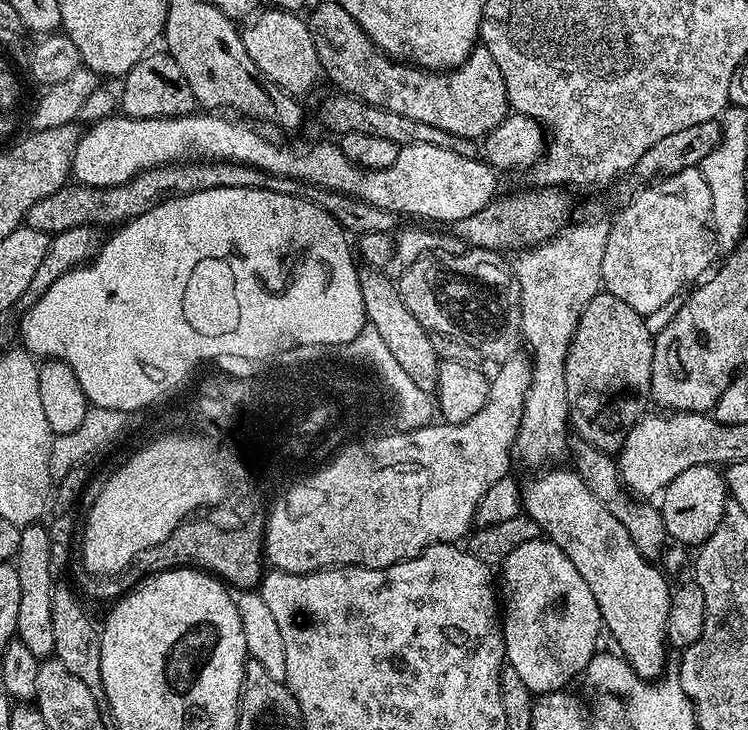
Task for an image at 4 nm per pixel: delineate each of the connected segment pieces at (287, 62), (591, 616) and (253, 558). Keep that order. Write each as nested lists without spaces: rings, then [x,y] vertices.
[[[268,6],[257,11],[243,27],[239,29],[242,46],[246,46],[250,62],[254,62],[254,66],[258,66],[258,70],[270,82],[284,88],[291,96],[304,98],[322,80],[318,50],[314,50],[314,38],[310,38],[308,21],[303,15]]]
[[[547,538],[525,542],[518,550],[510,553],[502,565],[504,571],[504,592],[502,588],[502,623],[504,626],[504,655],[507,667],[513,668],[526,682],[534,694],[559,692],[569,687],[576,675],[587,669],[590,658],[598,651],[596,643],[602,636],[602,621],[598,602],[590,594],[582,574],[574,570],[574,562],[562,554],[558,545]]]
[[[189,518],[180,524],[158,546],[150,546],[138,554],[134,564],[138,569],[149,568],[149,573],[166,572],[169,568],[194,568],[203,570],[209,574],[215,574],[225,585],[231,586],[236,590],[252,590],[259,585],[266,575],[266,557],[264,555],[264,534],[265,529],[259,528],[259,523],[247,524],[242,530],[222,530],[212,524],[211,519],[196,520],[200,518]]]

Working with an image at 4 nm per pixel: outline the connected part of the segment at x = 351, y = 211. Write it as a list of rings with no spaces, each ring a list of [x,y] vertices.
[[[230,160],[166,164],[138,174],[130,182],[113,188],[85,188],[83,184],[73,183],[71,186],[59,188],[52,196],[42,198],[42,202],[34,202],[34,206],[30,206],[28,211],[26,224],[27,227],[49,234],[87,224],[119,226],[146,214],[151,208],[158,206],[163,200],[169,200],[172,196],[207,188],[269,188],[278,194],[301,196],[303,200],[309,200],[311,204],[317,204],[322,210],[329,212],[340,223],[345,233],[356,238],[368,232],[392,234],[402,224],[401,217],[397,213],[382,210],[378,206],[370,206],[370,202],[365,200],[358,200],[354,196],[319,188],[313,184],[304,184],[301,180],[291,180],[288,176],[269,176],[261,168],[249,164],[234,164]]]

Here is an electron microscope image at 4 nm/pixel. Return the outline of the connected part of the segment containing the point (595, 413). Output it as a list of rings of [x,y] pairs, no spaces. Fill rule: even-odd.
[[[601,290],[582,310],[580,325],[576,327],[570,350],[566,354],[566,390],[570,424],[575,435],[581,436],[590,446],[609,454],[619,453],[628,432],[645,415],[646,408],[640,401],[640,392],[652,390],[652,342],[654,333],[648,329],[647,319],[626,306],[622,298],[614,298],[612,292]]]

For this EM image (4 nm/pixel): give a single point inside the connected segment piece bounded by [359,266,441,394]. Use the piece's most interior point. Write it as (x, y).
(410, 343)

